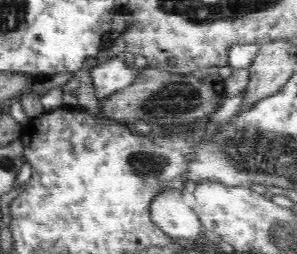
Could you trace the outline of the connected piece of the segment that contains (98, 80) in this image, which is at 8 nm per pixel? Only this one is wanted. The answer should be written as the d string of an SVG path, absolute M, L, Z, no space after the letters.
M109 57L102 64L90 70L95 95L99 100L127 88L135 82L139 69L135 65L129 66L123 57Z

